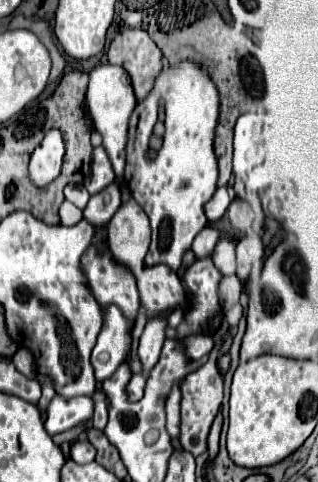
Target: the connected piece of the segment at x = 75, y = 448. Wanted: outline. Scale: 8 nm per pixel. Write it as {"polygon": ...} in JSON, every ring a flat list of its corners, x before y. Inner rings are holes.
{"polygon":[[73,442,71,444,71,460,77,464,87,464,95,460,95,448,91,442]]}

